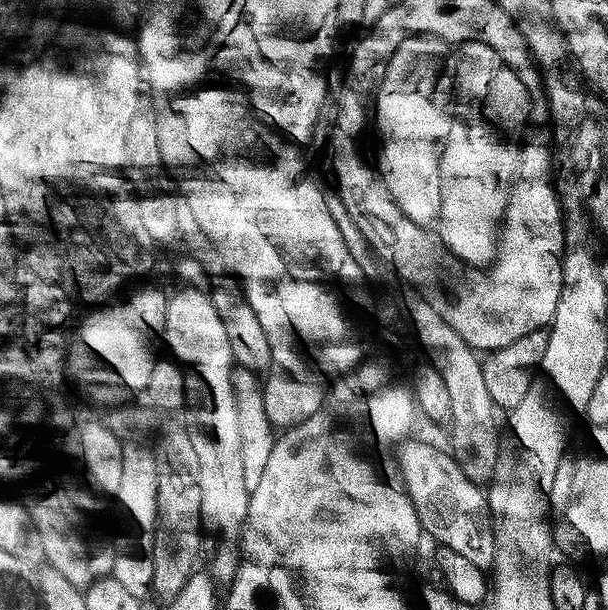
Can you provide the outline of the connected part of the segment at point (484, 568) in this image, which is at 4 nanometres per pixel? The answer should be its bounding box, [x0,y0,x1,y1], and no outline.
[397,441,496,572]

